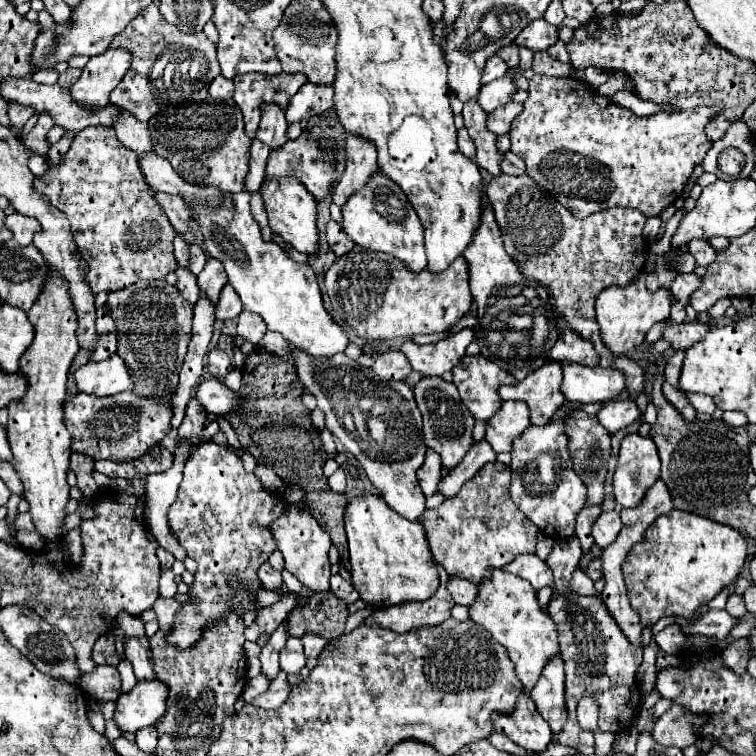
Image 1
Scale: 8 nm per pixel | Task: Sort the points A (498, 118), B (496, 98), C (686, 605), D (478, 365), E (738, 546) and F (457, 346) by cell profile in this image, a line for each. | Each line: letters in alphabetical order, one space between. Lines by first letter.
A
B
C E
D
F

